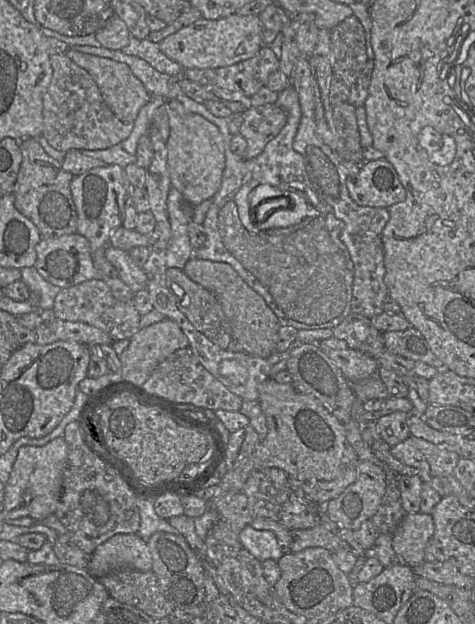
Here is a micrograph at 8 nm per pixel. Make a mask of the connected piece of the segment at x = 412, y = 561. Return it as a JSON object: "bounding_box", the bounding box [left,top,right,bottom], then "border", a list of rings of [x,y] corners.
{"bounding_box":[393,513,434,568],"border":[[[406,513],[393,534],[393,549],[400,562],[414,568],[424,560],[424,551],[434,533],[431,514]]]}

